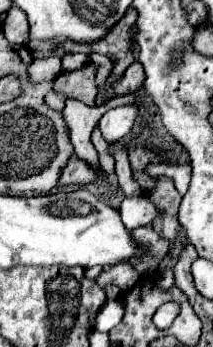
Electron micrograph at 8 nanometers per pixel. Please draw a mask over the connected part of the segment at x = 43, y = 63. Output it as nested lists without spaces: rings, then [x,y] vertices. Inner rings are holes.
[[[51,53],[49,57],[45,59],[35,59],[27,73],[29,73],[29,79],[31,83],[41,83],[41,81],[51,81],[57,77],[57,73],[61,71],[61,57],[57,57],[55,53]]]

